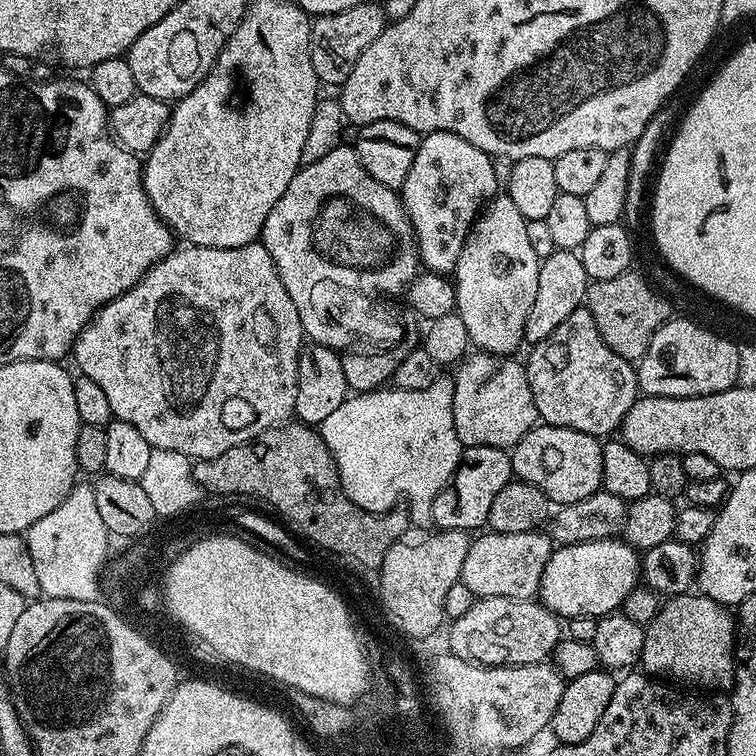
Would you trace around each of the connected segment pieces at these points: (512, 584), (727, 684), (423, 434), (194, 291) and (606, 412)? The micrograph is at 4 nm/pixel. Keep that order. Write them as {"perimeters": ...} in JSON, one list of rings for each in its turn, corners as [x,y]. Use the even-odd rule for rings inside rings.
{"perimeters":[[[[484,530],[469,543],[466,562],[462,562],[460,582],[473,592],[476,598],[514,598],[531,600],[540,591],[542,570],[554,551],[554,541],[547,531],[502,534]]],[[[703,594],[667,597],[658,614],[645,627],[640,664],[653,678],[663,678],[696,690],[711,690],[716,694],[731,693],[736,682],[736,622],[733,613]]],[[[438,378],[422,390],[395,386],[377,388],[375,392],[357,392],[332,411],[318,426],[321,438],[336,460],[342,490],[354,506],[367,512],[390,512],[400,499],[408,500],[406,511],[411,523],[420,528],[432,524],[434,498],[452,480],[460,465],[462,445],[454,430],[454,386],[452,380]]],[[[253,242],[237,248],[198,248],[180,246],[157,262],[130,290],[126,290],[109,304],[103,304],[92,321],[87,324],[76,338],[74,357],[79,375],[91,378],[102,386],[106,399],[110,402],[113,417],[122,422],[130,422],[130,426],[138,426],[142,438],[150,442],[152,449],[178,450],[178,454],[186,454],[193,461],[218,458],[226,450],[239,444],[247,444],[261,430],[283,425],[295,413],[296,395],[298,394],[298,362],[306,344],[304,328],[300,324],[298,306],[286,294],[286,286],[282,286],[282,278],[274,266],[274,258],[266,250],[263,242]],[[231,400],[241,400],[252,407],[249,416],[240,416],[233,428],[224,425],[224,407]]],[[[581,306],[542,342],[531,345],[526,367],[530,390],[534,394],[536,415],[543,423],[573,428],[597,438],[608,438],[623,424],[630,406],[638,399],[636,369],[626,358],[614,354],[606,342],[602,342],[602,334],[598,334],[598,326],[594,326],[594,318],[587,307]]]]}

